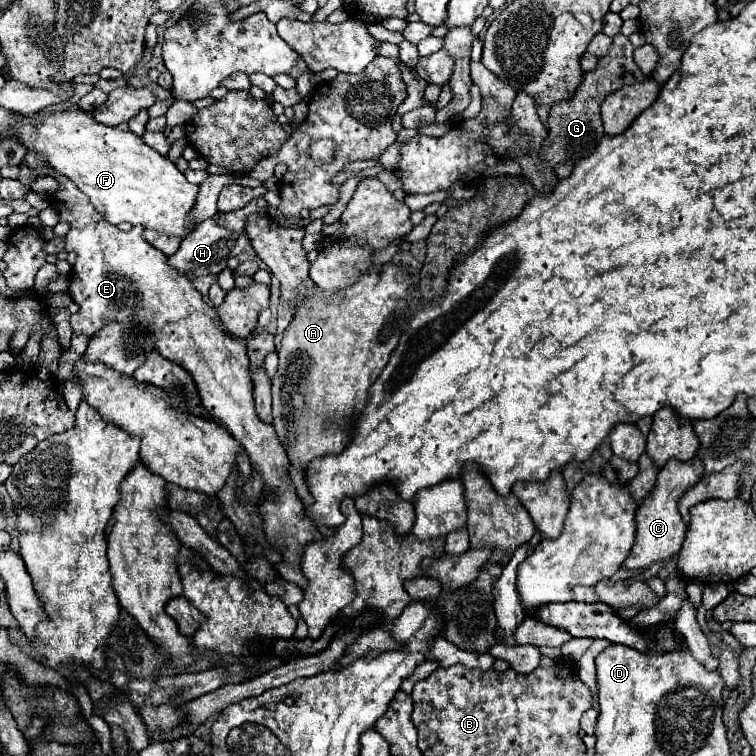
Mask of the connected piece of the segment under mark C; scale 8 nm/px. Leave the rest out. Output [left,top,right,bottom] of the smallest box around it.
[623,460,701,570]

